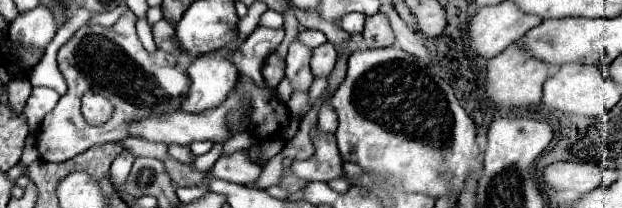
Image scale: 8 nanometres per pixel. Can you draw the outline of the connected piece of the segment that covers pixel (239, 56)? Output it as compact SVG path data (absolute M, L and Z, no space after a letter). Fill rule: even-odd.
M257 26L245 42L227 54L227 60L233 62L239 70L239 80L249 78L255 86L263 86L263 76L261 76L261 64L269 54L273 54L279 44L283 42L283 28L273 30L265 26Z

